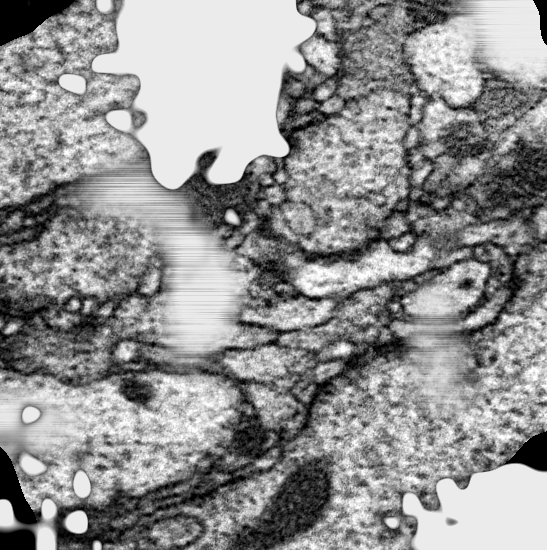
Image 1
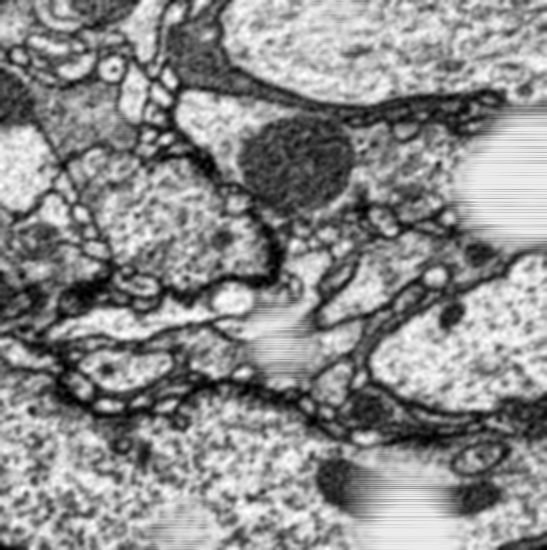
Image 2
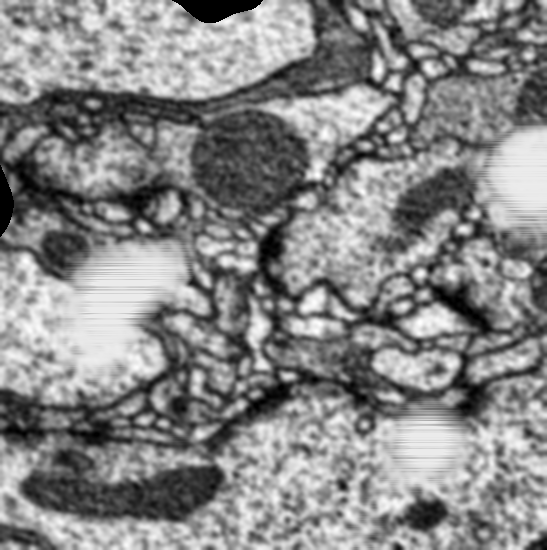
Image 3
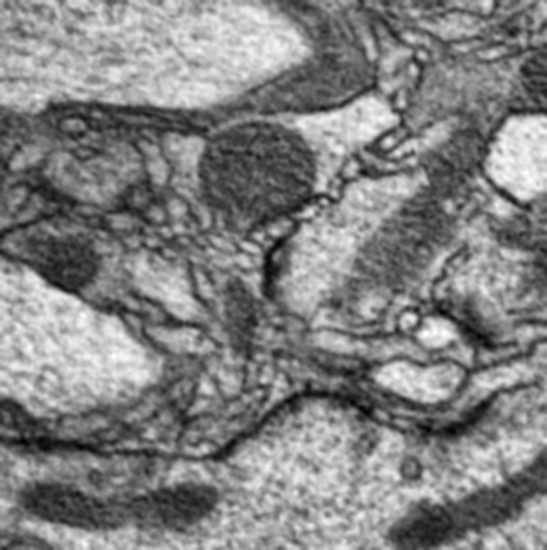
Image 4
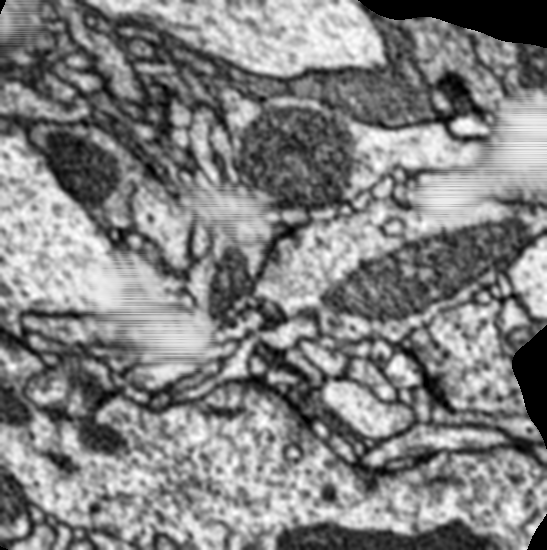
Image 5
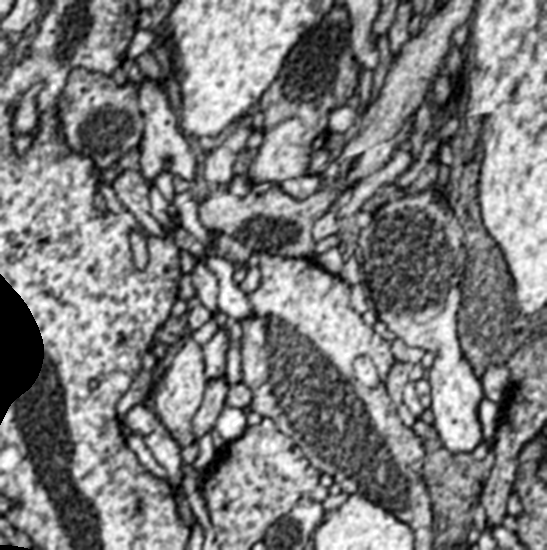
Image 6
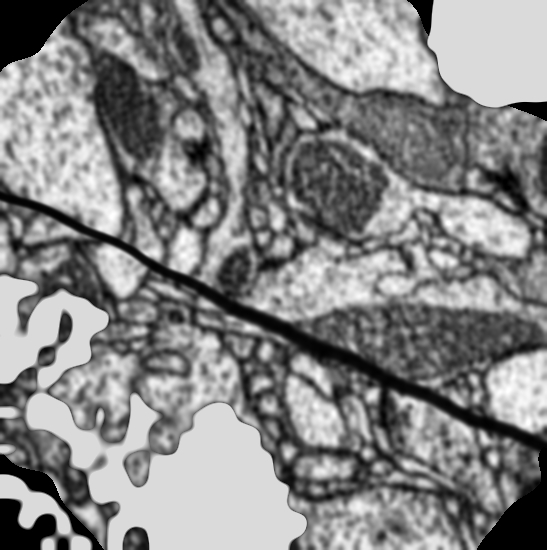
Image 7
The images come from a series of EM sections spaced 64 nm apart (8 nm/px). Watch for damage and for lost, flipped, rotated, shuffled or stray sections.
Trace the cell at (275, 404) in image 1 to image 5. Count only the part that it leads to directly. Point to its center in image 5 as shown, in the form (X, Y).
(221, 284)

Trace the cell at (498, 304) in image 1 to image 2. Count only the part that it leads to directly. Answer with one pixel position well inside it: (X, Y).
(104, 406)

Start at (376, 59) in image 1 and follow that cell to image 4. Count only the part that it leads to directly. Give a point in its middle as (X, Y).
(448, 86)

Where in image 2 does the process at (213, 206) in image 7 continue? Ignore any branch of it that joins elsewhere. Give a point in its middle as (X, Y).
(335, 282)

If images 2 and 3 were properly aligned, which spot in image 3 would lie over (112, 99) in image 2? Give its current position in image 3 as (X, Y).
(434, 99)

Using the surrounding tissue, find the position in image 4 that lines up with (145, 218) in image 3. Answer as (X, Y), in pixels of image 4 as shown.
(151, 231)

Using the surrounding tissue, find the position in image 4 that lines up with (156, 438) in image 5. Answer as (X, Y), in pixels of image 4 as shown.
(230, 483)

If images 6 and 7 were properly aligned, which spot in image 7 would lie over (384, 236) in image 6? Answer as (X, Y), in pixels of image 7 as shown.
(298, 188)

